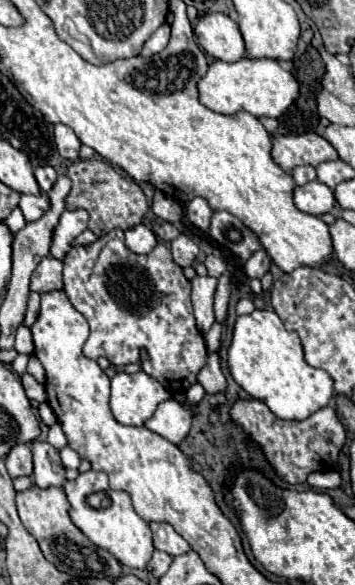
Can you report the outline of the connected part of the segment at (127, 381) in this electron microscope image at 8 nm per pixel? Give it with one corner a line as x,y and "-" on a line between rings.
143,371
135,375
117,373
111,379
111,411
121,425
143,427
157,405
167,399
171,393

